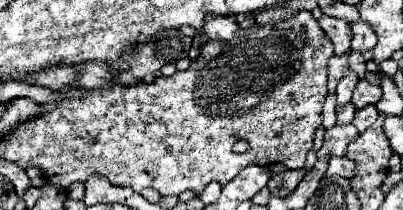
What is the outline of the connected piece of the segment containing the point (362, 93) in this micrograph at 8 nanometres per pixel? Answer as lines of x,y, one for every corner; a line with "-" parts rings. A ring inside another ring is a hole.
359,81
357,87
355,87
355,91
353,91
351,103
353,103
355,109
359,111
359,109
363,109
363,107
367,107
367,105
375,105
379,99
381,99
381,87
371,85
371,83
367,83
367,81

